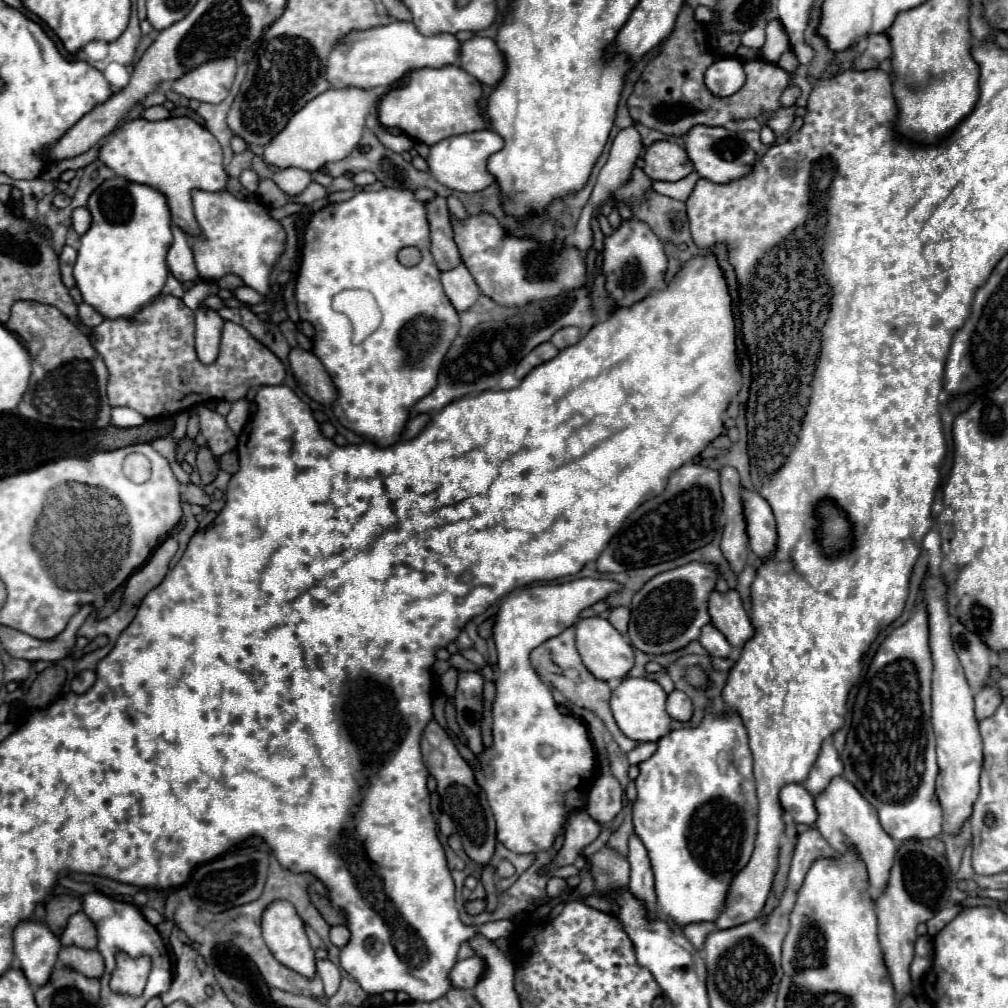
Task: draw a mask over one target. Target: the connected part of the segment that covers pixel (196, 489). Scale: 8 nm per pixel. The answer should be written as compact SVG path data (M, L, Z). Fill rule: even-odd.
M189 484L189 486L185 488L183 496L185 496L185 500L187 500L189 504L199 504L199 506L203 506L203 508L207 508L209 502L211 502L211 498L203 492L203 488L201 488L201 486L195 486L195 484Z

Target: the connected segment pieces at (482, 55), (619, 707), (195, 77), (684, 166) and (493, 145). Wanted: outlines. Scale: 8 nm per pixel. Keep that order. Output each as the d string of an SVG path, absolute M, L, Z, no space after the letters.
M475 36L461 42L461 68L475 76L481 84L497 86L505 76L505 56L491 38Z
M623 678L617 690L611 696L611 710L615 716L617 726L623 730L625 736L637 742L657 742L657 738L665 736L671 730L671 718L665 712L665 690L649 678Z
M219 58L199 66L173 82L173 90L183 94L185 98L193 98L199 102L219 104L227 98L229 88L237 74L237 62L233 58Z
M661 140L647 148L643 156L643 170L651 180L677 182L693 172L693 162L683 146Z
M479 130L471 134L459 134L441 140L439 144L431 146L431 154L427 158L427 164L431 168L433 178L437 178L443 186L465 192L465 190L485 190L495 182L495 176L487 170L487 160L491 154L499 152L505 146L505 140L493 132L493 130Z

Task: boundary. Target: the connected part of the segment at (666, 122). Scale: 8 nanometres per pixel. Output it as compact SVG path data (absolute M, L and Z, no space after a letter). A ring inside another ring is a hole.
M685 6L679 12L675 30L665 40L661 52L657 58L653 58L641 78L637 80L633 94L627 100L631 118L635 122L641 122L649 128L655 128L663 132L665 136L685 136L693 126L705 124L705 126L727 126L731 120L745 120L745 118L759 118L763 114L777 112L781 108L781 92L789 84L789 74L781 70L777 64L763 62L763 60L747 60L743 62L743 68L747 72L747 80L739 92L727 98L711 96L711 92L703 86L699 90L699 98L687 98L683 94L685 80L703 80L703 74L707 70L707 30L703 24L699 24L693 18L693 10Z

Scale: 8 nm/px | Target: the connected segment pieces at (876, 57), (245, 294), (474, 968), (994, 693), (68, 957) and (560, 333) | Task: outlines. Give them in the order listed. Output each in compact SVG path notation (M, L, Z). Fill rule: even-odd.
M885 32L881 34L869 34L867 36L867 48L853 60L853 68L857 70L869 70L877 68L883 60L891 58L891 42Z
M239 286L239 288L233 290L233 294L235 294L237 300L241 300L241 302L245 302L245 304L259 304L259 302L265 300L263 296L259 296L259 294L257 294L253 288L249 288L249 286Z
M471 956L471 958L467 958L467 960L457 962L457 964L451 968L449 980L451 980L451 984L457 986L457 988L473 990L475 984L477 984L477 980L479 980L481 974L483 974L483 968L485 968L483 960L481 960L479 956Z
M993 684L983 686L975 694L975 716L977 716L977 720L993 716L1001 702L1003 702L1003 694L1001 694L1001 690L997 686L993 686Z
M63 946L59 950L59 960L65 966L73 966L73 970L81 970L91 978L101 978L105 970L105 960L97 950L85 950L79 946Z
M571 326L571 328L561 328L561 330L557 330L557 332L553 334L551 342L553 342L559 350L565 350L565 348L569 348L569 346L577 344L577 342L579 342L579 338L581 338L581 330Z

